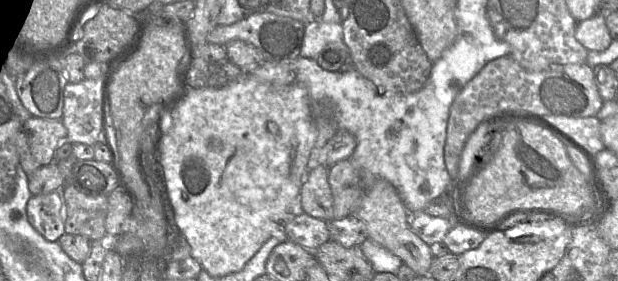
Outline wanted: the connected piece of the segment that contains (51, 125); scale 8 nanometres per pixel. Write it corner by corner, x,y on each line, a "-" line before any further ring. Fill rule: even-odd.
31,116
22,125
31,153
36,162
48,165
54,162
55,151
67,141
67,129
61,120
49,120

